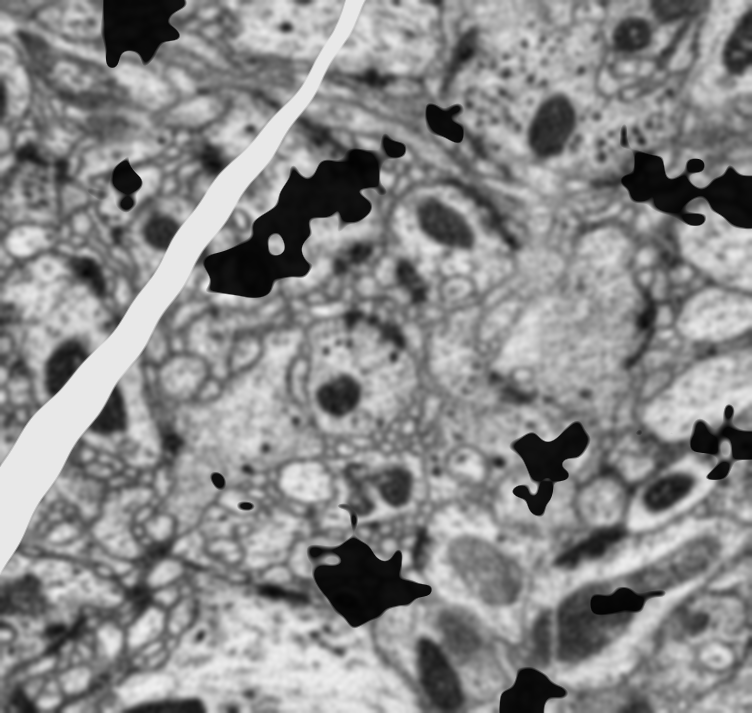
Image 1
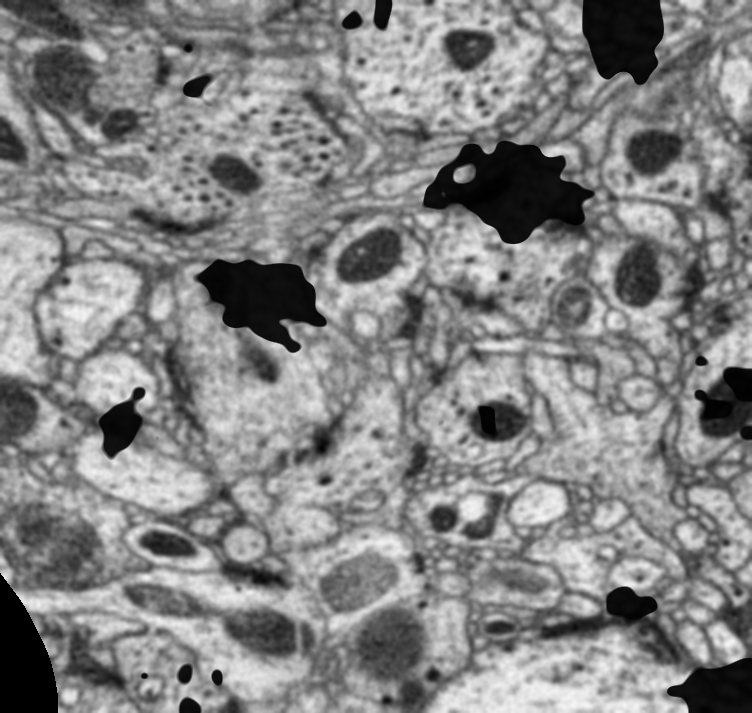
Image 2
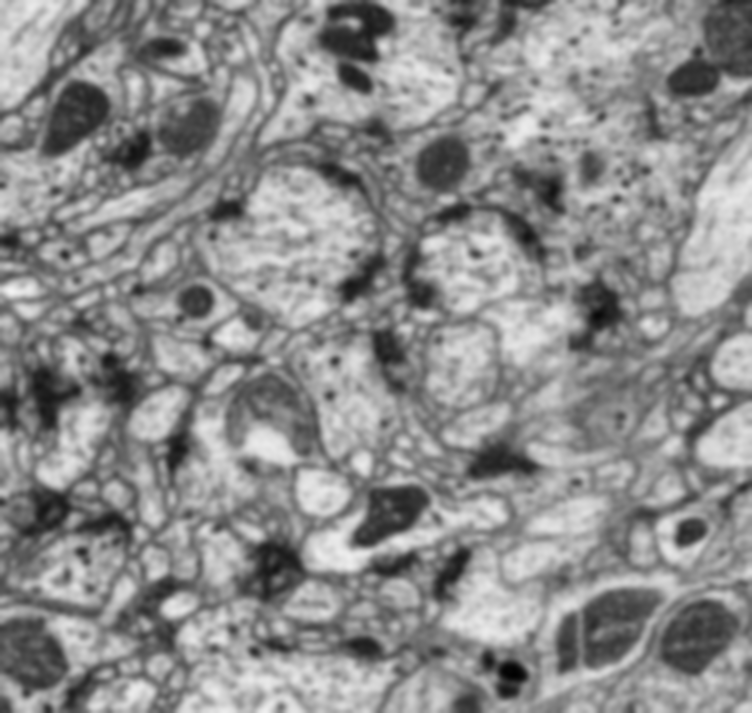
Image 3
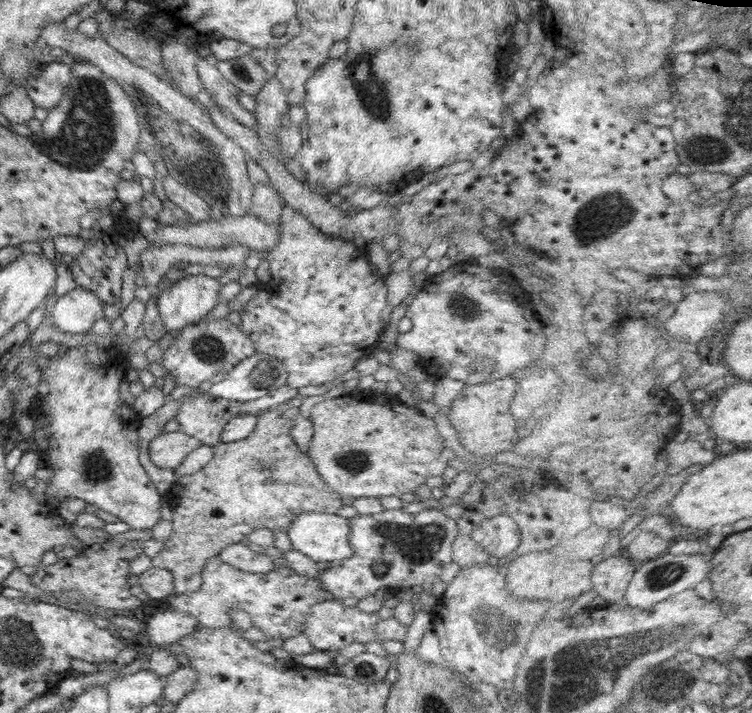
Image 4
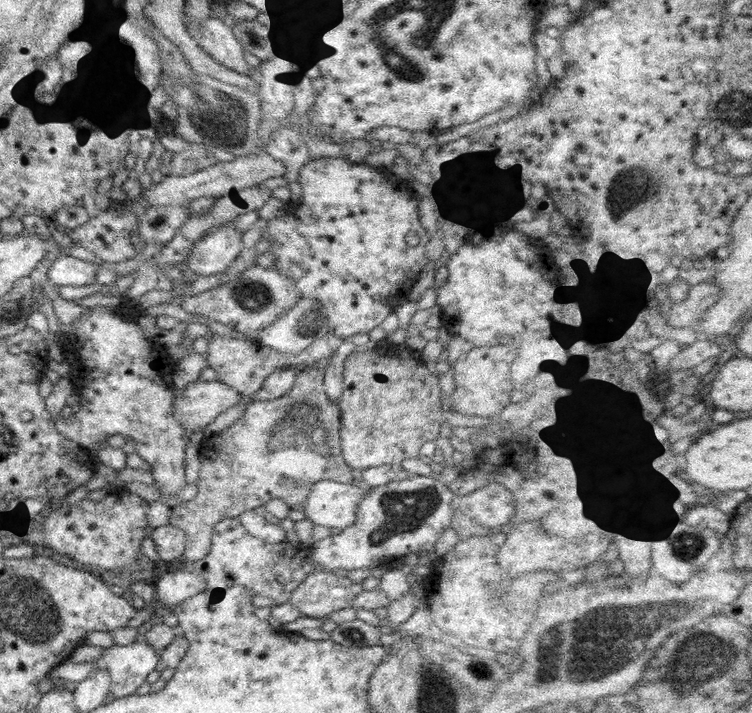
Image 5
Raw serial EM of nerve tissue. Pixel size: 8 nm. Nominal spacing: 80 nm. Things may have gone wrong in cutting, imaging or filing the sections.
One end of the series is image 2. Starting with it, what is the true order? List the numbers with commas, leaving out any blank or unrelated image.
2, 1, 4, 5, 3

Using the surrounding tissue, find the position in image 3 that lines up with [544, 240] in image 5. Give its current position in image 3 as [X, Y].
[519, 214]

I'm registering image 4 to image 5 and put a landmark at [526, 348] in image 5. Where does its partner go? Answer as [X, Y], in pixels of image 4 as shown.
[521, 380]

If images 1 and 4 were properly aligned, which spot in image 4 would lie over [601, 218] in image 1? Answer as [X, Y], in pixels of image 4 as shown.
[642, 308]

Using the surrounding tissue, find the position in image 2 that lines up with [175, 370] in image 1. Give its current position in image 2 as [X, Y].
[655, 389]

